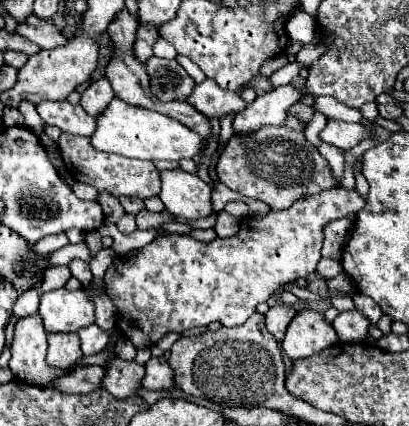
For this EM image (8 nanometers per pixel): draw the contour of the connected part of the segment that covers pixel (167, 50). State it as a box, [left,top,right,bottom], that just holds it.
[153,38,177,58]

